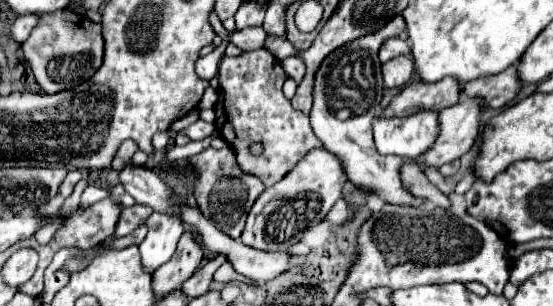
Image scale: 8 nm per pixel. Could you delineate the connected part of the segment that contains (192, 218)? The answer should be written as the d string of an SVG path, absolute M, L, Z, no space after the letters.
M186 206L186 208L182 210L182 218L186 220L186 224L190 224L190 228L192 228L196 234L200 234L202 244L204 244L206 248L210 248L210 250L216 252L216 254L224 254L238 274L242 274L242 276L246 276L246 278L250 278L250 280L254 280L254 282L258 282L258 284L262 284L262 282L266 282L266 280L272 280L276 274L282 274L282 272L288 270L288 254L286 254L286 252L262 252L262 250L254 250L254 248L242 244L240 240L234 240L234 238L226 236L224 232L220 232L218 228L214 228L214 224L212 224L210 220L206 220L206 218L200 214L198 208Z

